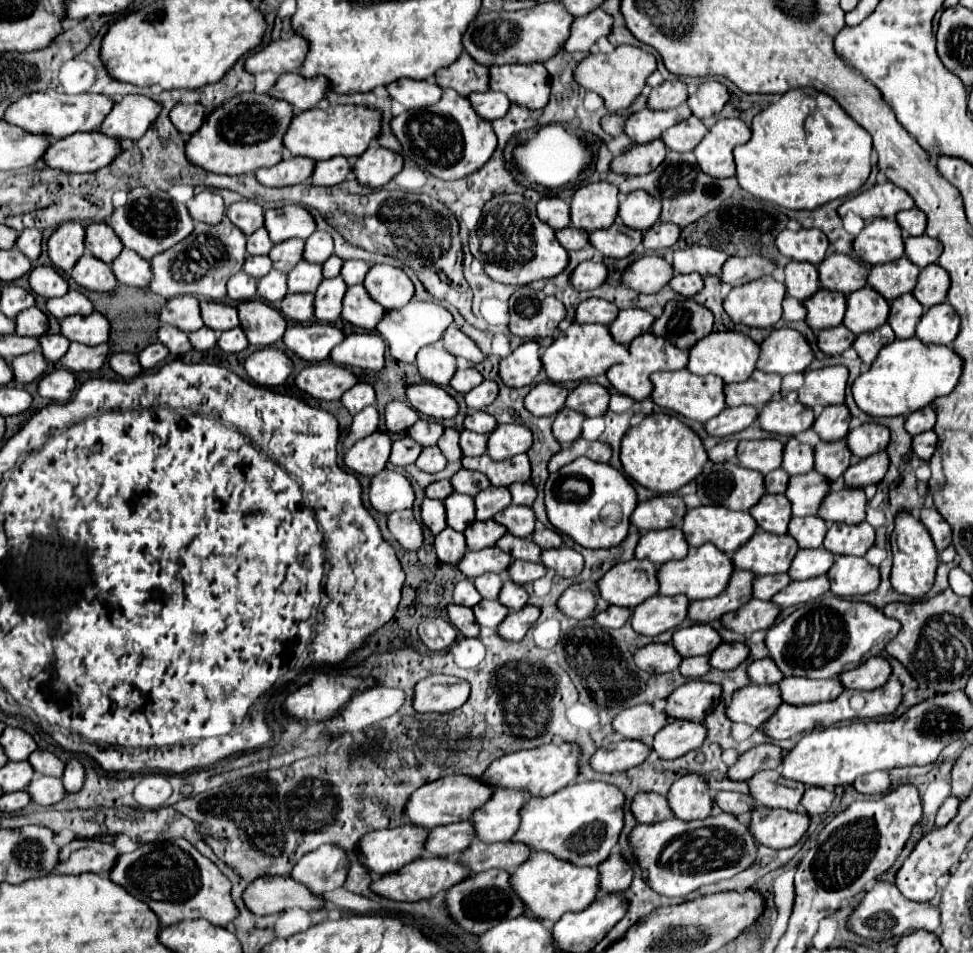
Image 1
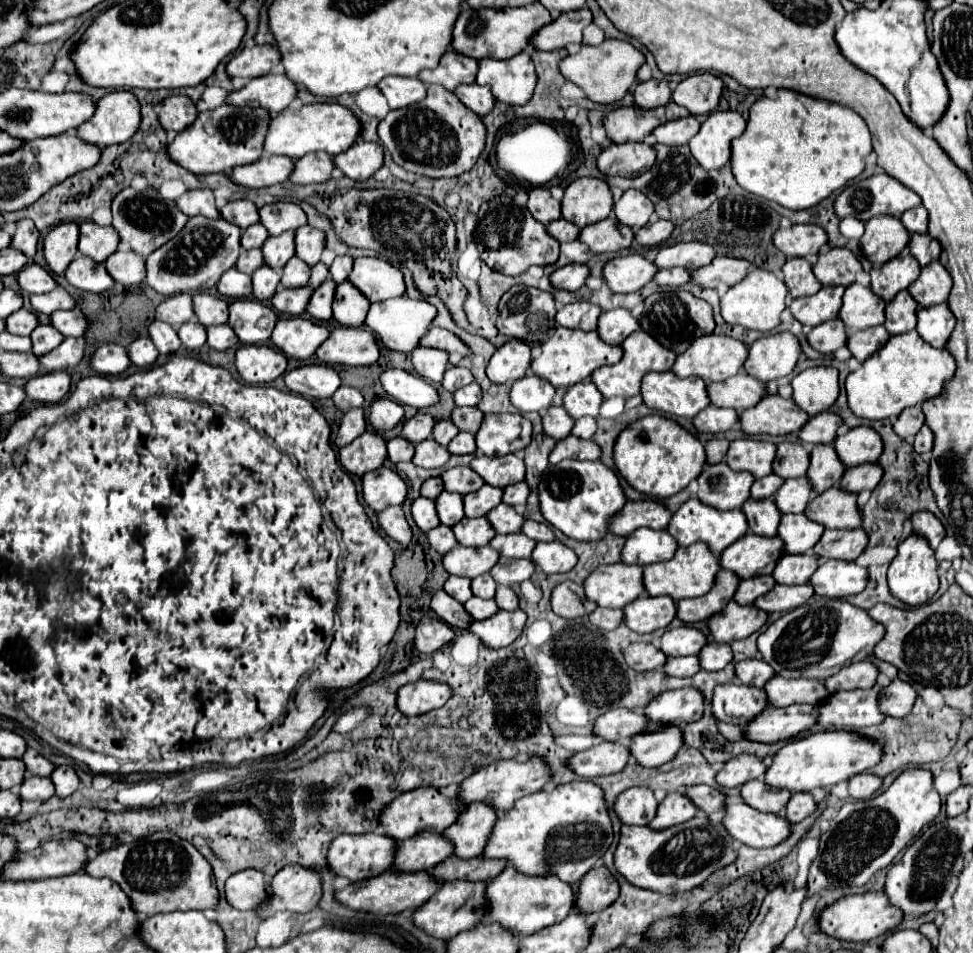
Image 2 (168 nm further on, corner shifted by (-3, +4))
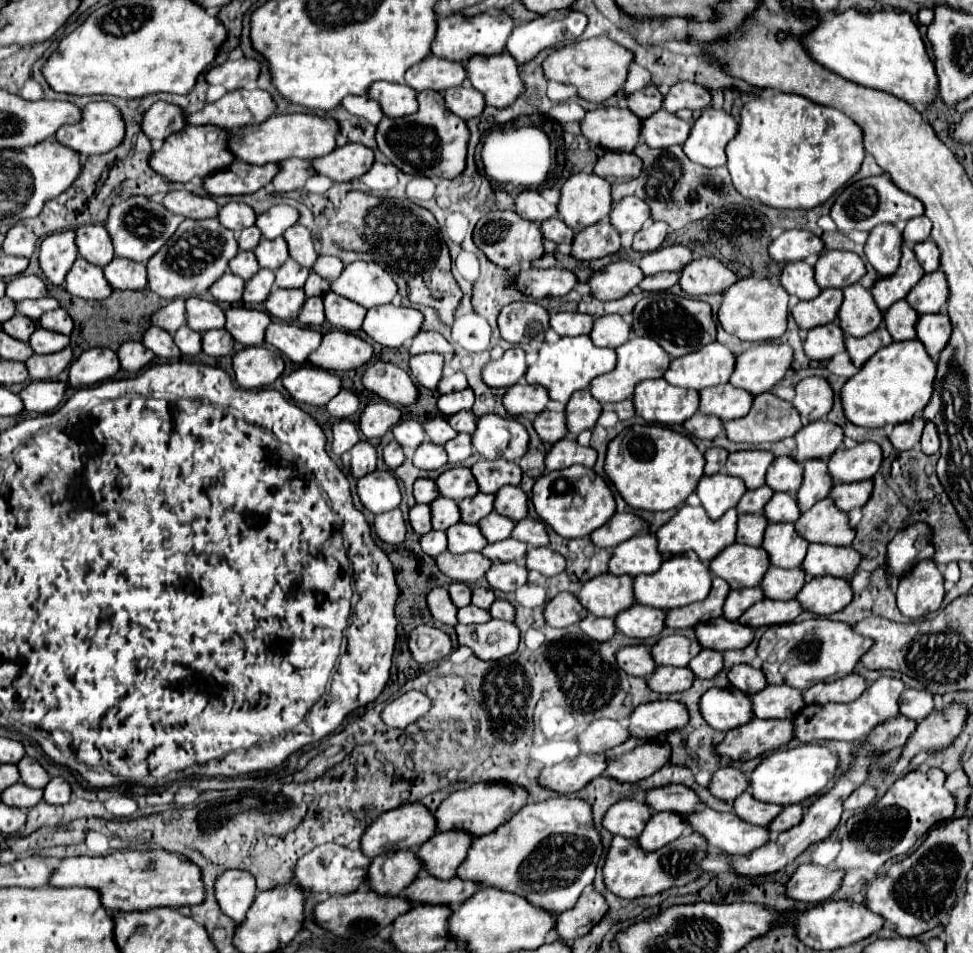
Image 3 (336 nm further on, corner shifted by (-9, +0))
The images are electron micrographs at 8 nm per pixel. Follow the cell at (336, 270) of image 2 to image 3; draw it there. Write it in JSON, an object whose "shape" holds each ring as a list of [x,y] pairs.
{"shape":[[[319,255],[317,257],[317,263],[313,265],[311,269],[313,273],[319,273],[323,279],[327,281],[333,281],[337,279],[337,275],[341,275],[343,271],[343,261],[339,257],[325,257],[325,255]]]}

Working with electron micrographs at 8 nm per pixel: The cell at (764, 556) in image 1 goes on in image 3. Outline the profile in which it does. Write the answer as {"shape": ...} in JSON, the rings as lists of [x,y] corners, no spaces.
{"shape":[[[733,543],[709,563],[715,577],[729,583],[731,589],[757,587],[769,569],[769,555],[761,547]]]}

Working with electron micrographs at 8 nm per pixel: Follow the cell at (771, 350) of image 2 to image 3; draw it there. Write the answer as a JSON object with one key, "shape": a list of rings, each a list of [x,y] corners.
{"shape":[[[753,345],[737,357],[729,383],[733,387],[749,391],[751,395],[765,393],[785,377],[785,371],[791,367],[791,361],[793,349],[789,345]]]}

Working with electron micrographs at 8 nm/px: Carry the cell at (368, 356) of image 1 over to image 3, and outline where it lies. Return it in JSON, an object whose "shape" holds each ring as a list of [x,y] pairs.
{"shape":[[[329,331],[307,361],[325,371],[351,371],[367,363],[371,355],[373,347],[361,337],[347,331]]]}

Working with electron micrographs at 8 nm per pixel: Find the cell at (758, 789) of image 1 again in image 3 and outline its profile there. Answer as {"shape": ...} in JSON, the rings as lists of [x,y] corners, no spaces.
{"shape":[[[745,791],[743,795],[739,795],[733,801],[733,813],[751,825],[759,825],[759,827],[767,827],[779,813],[783,807],[779,805],[771,805],[771,803],[761,803],[757,799],[753,799],[753,795],[749,795],[749,791]]]}

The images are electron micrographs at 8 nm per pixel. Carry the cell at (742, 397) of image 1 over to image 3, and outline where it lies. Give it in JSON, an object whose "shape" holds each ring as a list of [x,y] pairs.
{"shape":[[[729,383],[701,389],[699,395],[701,395],[699,411],[705,415],[717,415],[721,421],[745,415],[751,409],[753,401],[753,397],[747,391],[741,391]]]}

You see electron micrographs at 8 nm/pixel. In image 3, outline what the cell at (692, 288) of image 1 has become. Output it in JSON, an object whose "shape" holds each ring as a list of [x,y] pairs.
{"shape":[[[657,273],[657,275],[649,275],[645,277],[639,287],[643,291],[663,291],[663,289],[669,289],[677,283],[677,273]]]}

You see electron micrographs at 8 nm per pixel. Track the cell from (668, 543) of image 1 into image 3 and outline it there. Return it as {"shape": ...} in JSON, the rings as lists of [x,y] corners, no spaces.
{"shape":[[[641,533],[627,539],[625,543],[619,543],[611,551],[609,573],[635,577],[641,573],[657,571],[661,563],[663,563],[663,557],[657,549],[657,537],[649,533]]]}

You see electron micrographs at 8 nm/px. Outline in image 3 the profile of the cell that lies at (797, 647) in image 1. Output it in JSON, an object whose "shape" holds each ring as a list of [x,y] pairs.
{"shape":[[[811,615],[801,623],[785,623],[781,627],[769,627],[757,645],[757,655],[763,665],[761,671],[769,685],[789,685],[795,689],[809,689],[819,681],[835,681],[847,677],[861,655],[871,647],[871,639],[857,635],[851,625]]]}

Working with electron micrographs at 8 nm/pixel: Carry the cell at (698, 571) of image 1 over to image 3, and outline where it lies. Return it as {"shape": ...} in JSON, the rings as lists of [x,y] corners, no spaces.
{"shape":[[[689,551],[685,555],[675,555],[675,557],[665,559],[661,569],[655,571],[655,573],[633,577],[635,601],[639,605],[657,607],[657,609],[663,609],[663,611],[701,601],[701,599],[705,599],[709,589],[711,589],[711,571],[705,563],[699,561],[699,557],[693,551]]]}

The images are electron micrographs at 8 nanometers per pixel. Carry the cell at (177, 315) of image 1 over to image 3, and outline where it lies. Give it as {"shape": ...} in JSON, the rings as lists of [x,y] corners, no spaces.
{"shape":[[[175,299],[169,305],[155,311],[151,315],[151,325],[157,325],[173,335],[181,325],[185,325],[185,301]]]}

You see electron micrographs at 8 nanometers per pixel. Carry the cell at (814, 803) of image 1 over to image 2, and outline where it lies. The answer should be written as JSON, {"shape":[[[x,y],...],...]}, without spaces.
{"shape":[[[795,793],[791,799],[789,799],[789,805],[787,805],[787,819],[791,823],[799,823],[803,821],[805,817],[813,815],[817,811],[817,803],[813,799],[811,793]]]}

